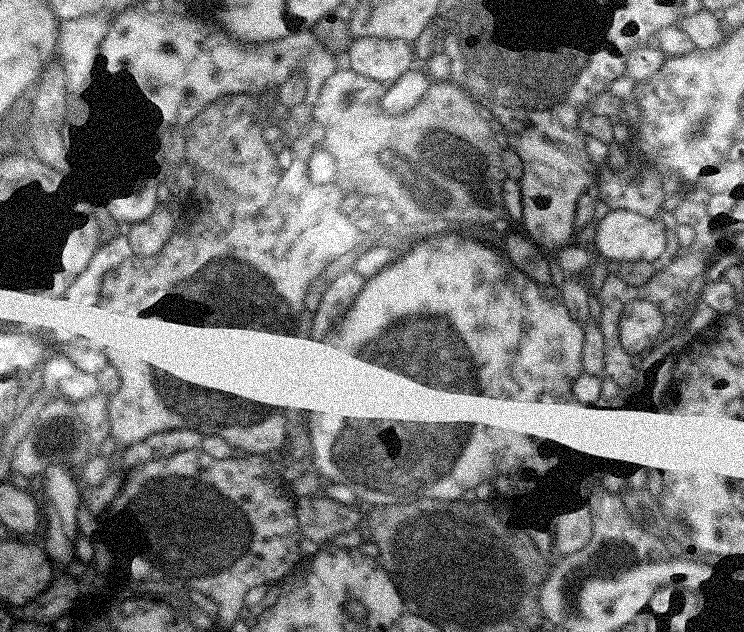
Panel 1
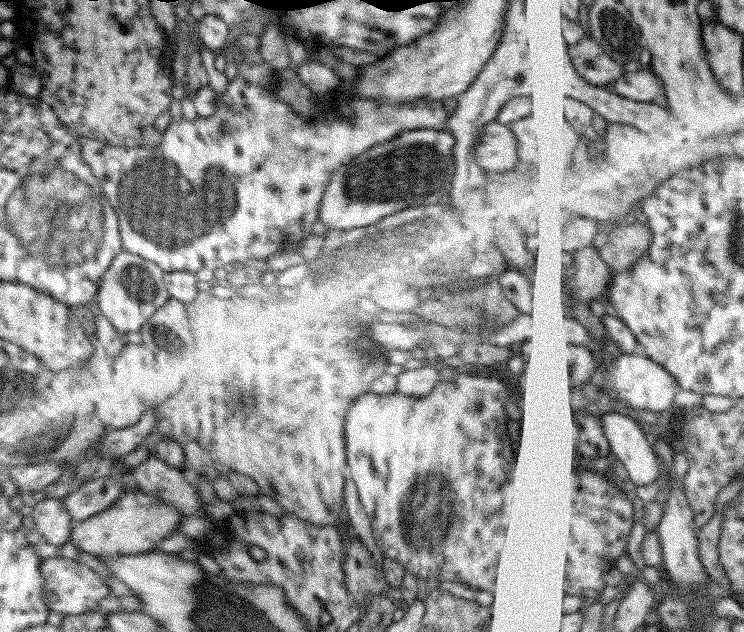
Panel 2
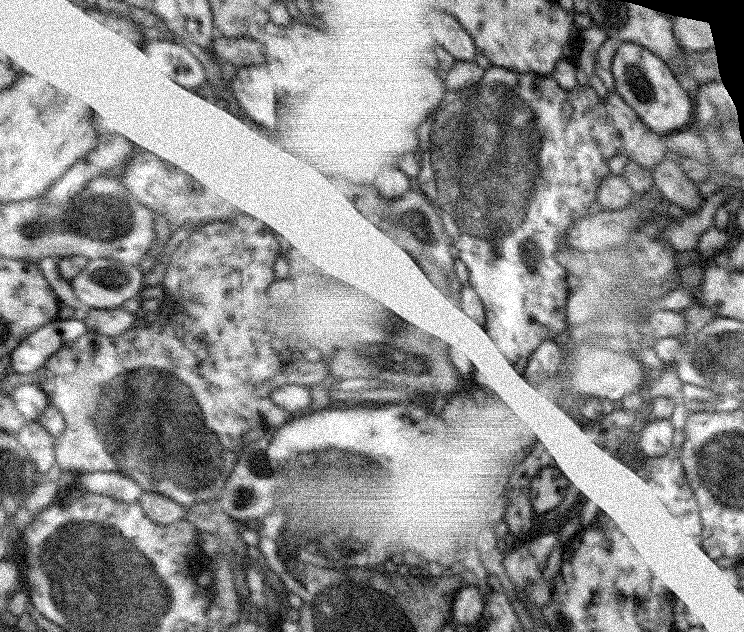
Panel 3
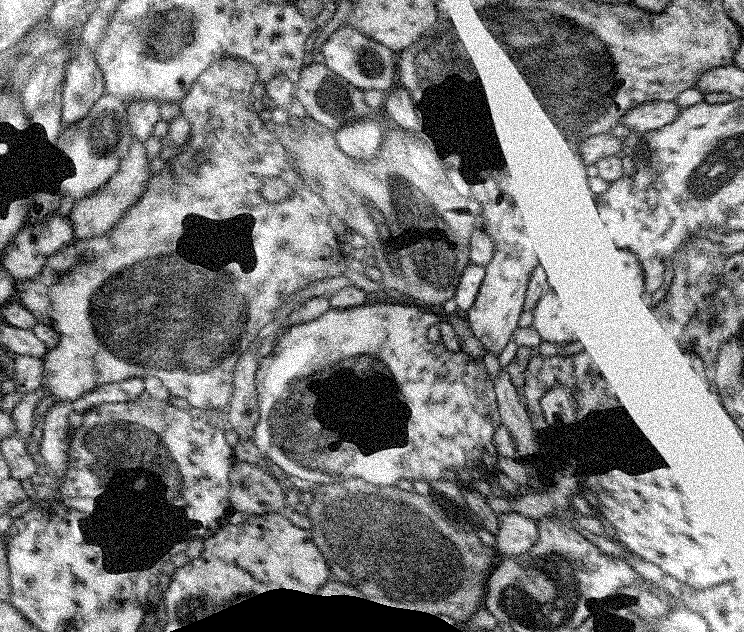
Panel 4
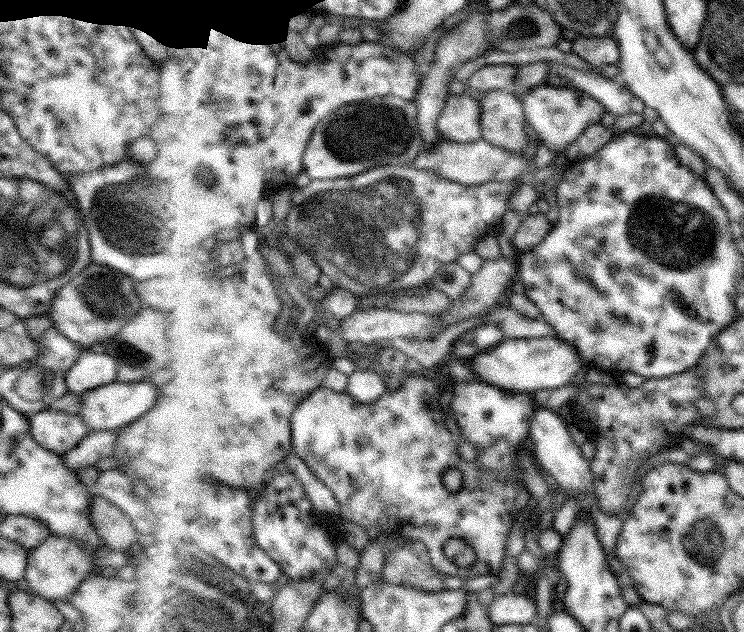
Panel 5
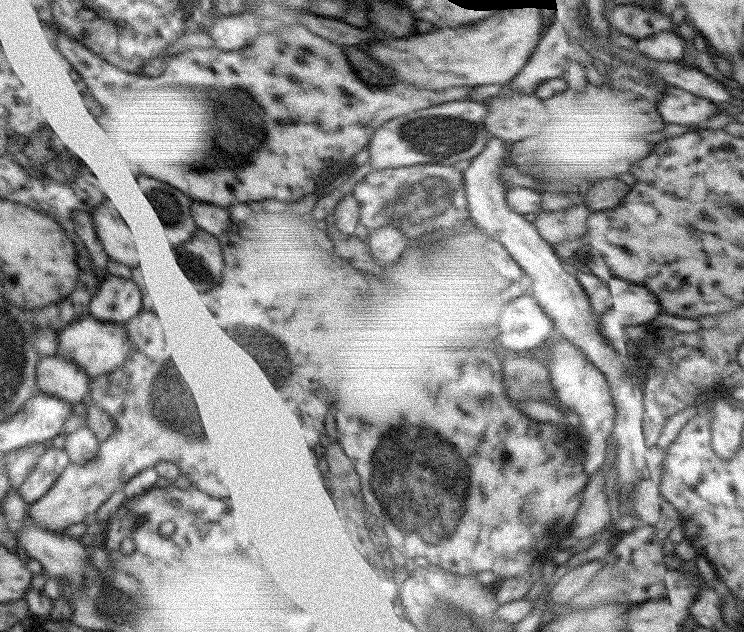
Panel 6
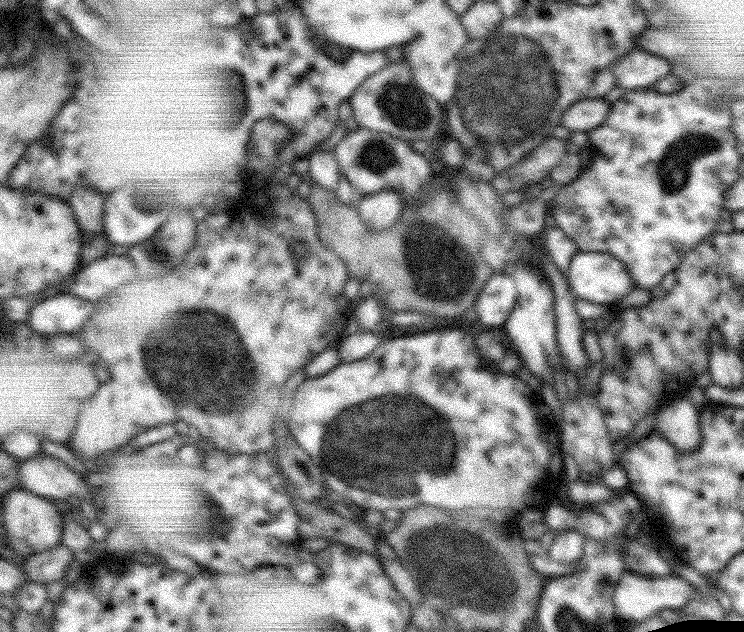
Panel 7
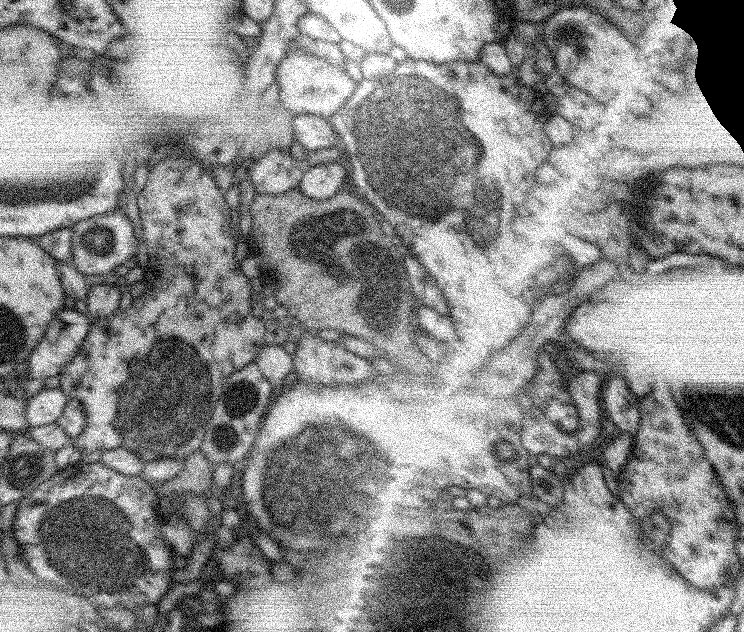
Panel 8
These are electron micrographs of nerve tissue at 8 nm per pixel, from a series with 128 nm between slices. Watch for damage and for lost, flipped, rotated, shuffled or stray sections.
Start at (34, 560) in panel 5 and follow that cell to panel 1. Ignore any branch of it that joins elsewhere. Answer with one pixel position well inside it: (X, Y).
(224, 293)

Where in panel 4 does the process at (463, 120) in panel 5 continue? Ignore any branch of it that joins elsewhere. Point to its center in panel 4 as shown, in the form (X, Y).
(396, 15)

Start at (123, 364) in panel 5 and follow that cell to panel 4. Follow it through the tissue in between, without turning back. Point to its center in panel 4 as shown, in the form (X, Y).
(97, 215)

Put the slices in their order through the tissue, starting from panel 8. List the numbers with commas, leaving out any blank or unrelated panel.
8, 3, 1, 4, 7, 6, 2, 5

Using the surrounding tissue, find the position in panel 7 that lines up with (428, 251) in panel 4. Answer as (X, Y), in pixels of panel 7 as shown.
(443, 273)

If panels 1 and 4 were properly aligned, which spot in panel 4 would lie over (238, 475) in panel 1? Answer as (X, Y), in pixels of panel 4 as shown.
(183, 426)

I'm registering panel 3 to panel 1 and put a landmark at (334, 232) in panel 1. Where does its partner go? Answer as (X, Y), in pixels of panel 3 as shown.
(267, 355)

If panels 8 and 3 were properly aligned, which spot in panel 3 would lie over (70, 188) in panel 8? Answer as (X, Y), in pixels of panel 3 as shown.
(97, 232)

